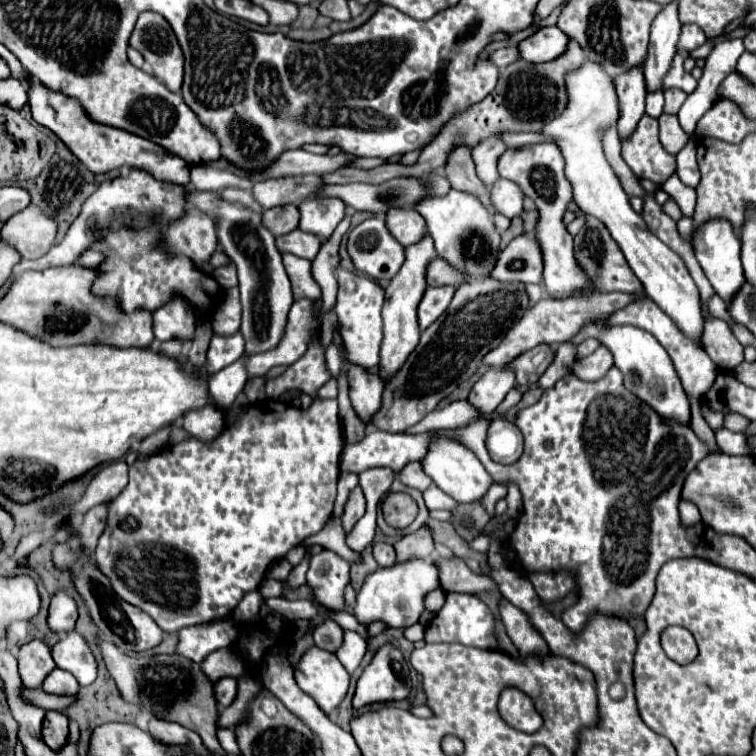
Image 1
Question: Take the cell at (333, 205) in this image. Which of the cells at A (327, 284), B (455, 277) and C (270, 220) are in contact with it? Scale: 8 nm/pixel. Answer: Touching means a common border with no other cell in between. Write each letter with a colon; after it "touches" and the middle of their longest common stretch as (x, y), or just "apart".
A: touches (336, 228)
B: apart
C: touches (299, 217)

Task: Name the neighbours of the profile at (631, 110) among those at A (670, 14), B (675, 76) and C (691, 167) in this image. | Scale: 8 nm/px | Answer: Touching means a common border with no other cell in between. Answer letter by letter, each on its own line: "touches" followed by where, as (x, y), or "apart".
A: touches (644, 81)
B: apart
C: apart

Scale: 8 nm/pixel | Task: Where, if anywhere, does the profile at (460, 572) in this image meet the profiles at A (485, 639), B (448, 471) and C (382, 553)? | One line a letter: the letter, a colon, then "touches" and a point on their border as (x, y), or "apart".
A: touches (461, 592)
B: apart
C: apart

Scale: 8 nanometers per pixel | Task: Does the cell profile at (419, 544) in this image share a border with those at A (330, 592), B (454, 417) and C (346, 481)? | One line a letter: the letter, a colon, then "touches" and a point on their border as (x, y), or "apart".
A: apart
B: apart
C: apart

